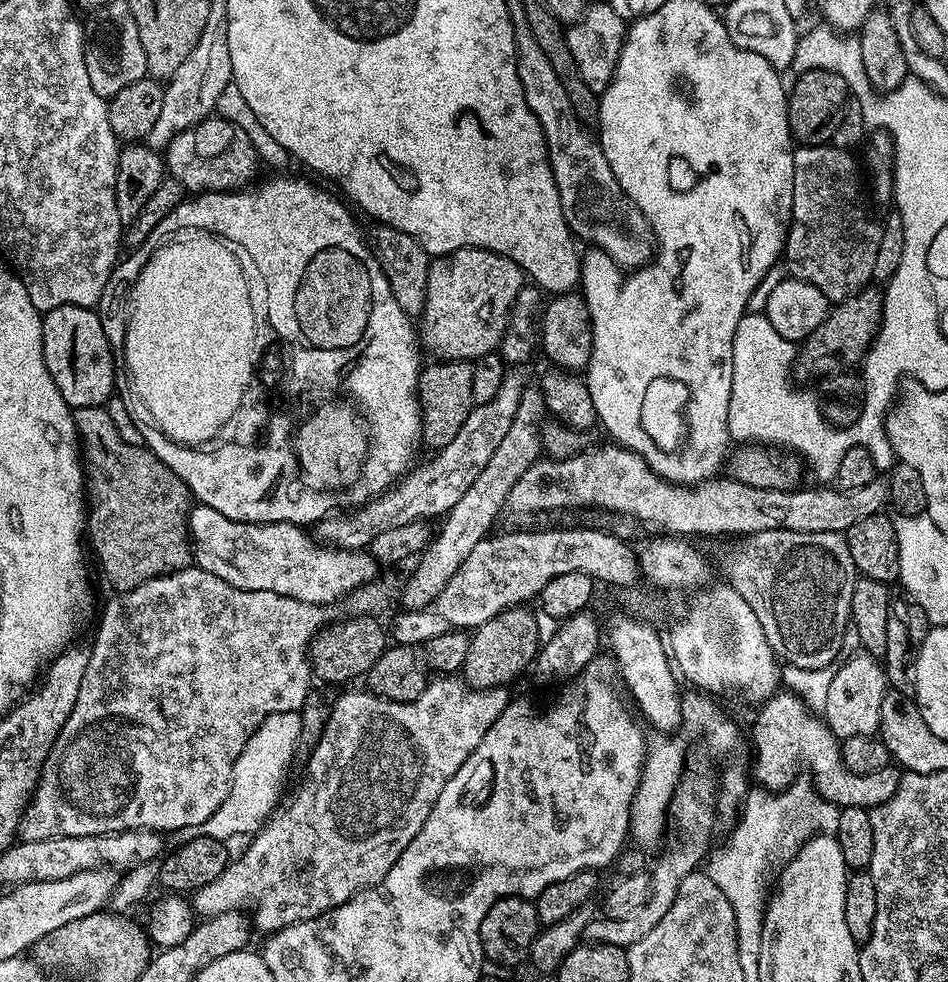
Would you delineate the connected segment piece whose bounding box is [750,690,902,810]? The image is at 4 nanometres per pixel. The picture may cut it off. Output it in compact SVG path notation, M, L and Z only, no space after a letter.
M778 690L770 699L764 701L757 712L759 714L756 718L756 725L752 728L752 748L756 751L756 765L750 768L751 775L757 785L775 792L783 791L792 785L798 772L796 766L798 766L800 770L807 770L814 781L815 788L825 800L840 808L866 808L869 810L886 802L894 794L894 790L898 790L898 782L902 775L899 767L879 768L876 772L861 776L847 771L842 760L836 760L836 756L842 754L841 741L829 730L823 719L808 709L805 702L791 691Z

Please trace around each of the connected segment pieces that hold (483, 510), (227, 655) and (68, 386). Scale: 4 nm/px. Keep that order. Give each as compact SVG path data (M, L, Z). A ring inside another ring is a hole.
M536 386L525 387L518 402L516 420L510 430L506 430L506 438L502 438L498 450L494 450L494 455L490 457L490 462L486 462L486 470L482 470L482 474L474 478L470 490L466 490L466 494L462 494L462 498L458 498L455 506L443 517L444 529L441 532L439 529L438 535L415 561L416 569L405 582L404 593L400 596L404 603L401 605L405 609L435 605L442 586L446 586L458 566L462 566L466 554L470 554L470 550L474 550L474 546L478 546L478 542L482 542L493 531L492 523L499 518L500 511L505 511L510 490L514 490L514 482L518 482L518 478L522 478L522 474L526 474L526 470L530 470L530 466L541 459L543 416L546 416L544 393Z
M195 566L183 568L181 572L172 572L168 576L155 576L153 580L142 582L138 586L131 588L130 591L121 592L113 595L113 597L113 600L105 606L104 613L101 614L100 625L96 628L96 637L93 638L92 644L90 643L88 665L86 666L86 674L82 678L82 686L78 690L78 702L74 702L74 710L70 710L70 718L66 718L66 726L62 726L62 730L42 766L40 777L36 783L36 790L32 794L28 807L24 809L24 817L20 819L18 836L21 841L49 839L51 836L109 836L115 832L129 832L139 828L151 828L161 834L175 834L179 828L199 829L200 824L206 822L206 818L210 818L210 814L214 814L214 810L218 810L218 806L222 806L222 802L226 802L226 798L230 794L234 762L238 762L238 754L242 754L242 746L246 746L246 742L254 734L254 730L258 730L260 723L275 712L299 712L304 707L310 695L308 687L311 686L312 680L314 681L314 673L310 663L312 641L315 640L317 632L333 623L334 620L331 607L322 604L298 602L294 598L274 594L270 590L242 590L241 588L235 588L230 586L230 582L222 582L222 578L214 578L214 574Z
M67 304L43 313L42 350L44 351L46 370L50 370L50 378L54 378L54 382L69 408L73 410L99 408L107 405L108 401L113 399L114 389L117 387L115 359L112 357L112 347L106 338L106 330L102 326L100 314L96 308L83 308Z

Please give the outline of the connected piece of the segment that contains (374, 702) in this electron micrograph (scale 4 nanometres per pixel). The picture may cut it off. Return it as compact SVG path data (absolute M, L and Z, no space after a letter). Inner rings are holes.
M436 678L429 683L427 690L422 695L414 698L414 702L390 702L386 698L378 698L373 692L367 690L342 693L337 698L336 704L334 700L331 705L328 721L324 724L318 742L311 745L309 752L312 753L308 756L304 777L301 778L296 793L289 798L288 805L285 808L283 805L279 811L268 817L267 824L247 841L248 849L237 860L235 857L229 863L228 868L222 870L222 874L218 874L218 878L214 878L214 882L210 882L210 886L202 886L195 892L190 900L193 909L204 918L220 915L226 911L247 910L255 931L271 934L291 924L314 918L331 908L342 906L342 902L346 902L351 896L361 892L363 888L377 887L380 880L386 878L390 866L394 866L394 862L398 862L402 850L406 850L406 846L410 846L410 842L414 842L418 830L422 830L422 826L426 826L426 818L430 818L430 810L434 806L434 802L438 802L438 794L442 794L442 786L446 786L446 782L450 782L450 778L454 774L458 774L462 762L466 762L466 758L470 754L474 754L478 742L482 742L482 738L486 738L486 730L490 730L490 726L494 726L494 722L498 722L502 712L508 708L510 703L508 691L507 687L470 688L460 678Z

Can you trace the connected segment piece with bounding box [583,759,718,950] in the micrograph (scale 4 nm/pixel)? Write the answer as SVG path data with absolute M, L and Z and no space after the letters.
M689 759L686 766L692 773L688 771L683 773L685 776L680 785L678 783L675 785L670 805L670 824L671 827L676 827L678 837L667 841L669 844L664 856L658 857L656 865L650 868L651 898L646 902L646 906L632 911L627 918L614 918L613 920L594 918L584 931L583 939L585 941L618 946L625 950L634 946L634 942L646 938L646 934L650 934L650 930L654 930L654 926L658 926L658 922L662 922L666 910L670 910L670 905L674 902L674 894L678 894L678 886L682 882L682 878L686 878L691 872L695 872L701 867L702 861L709 853L708 842L712 834L714 820L716 816L718 817L718 776L715 768L710 766L706 760Z

